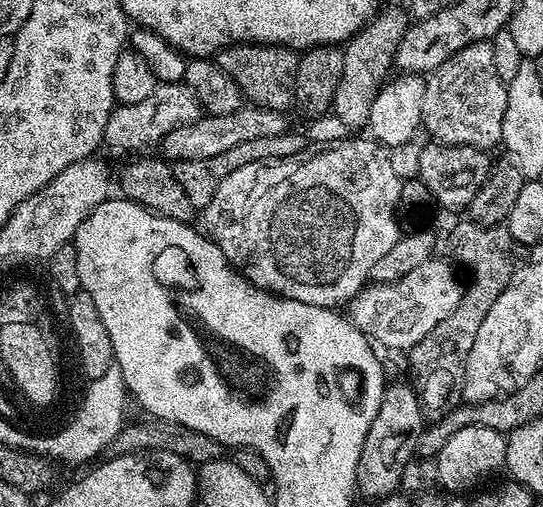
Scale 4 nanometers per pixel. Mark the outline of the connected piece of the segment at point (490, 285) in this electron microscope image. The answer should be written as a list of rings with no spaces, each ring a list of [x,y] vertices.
[[[470,221],[462,222],[448,233],[447,243],[451,246],[450,258],[471,274],[471,280],[468,283],[466,280],[457,309],[453,309],[453,313],[449,313],[449,317],[445,317],[441,325],[436,325],[432,331],[425,333],[425,337],[421,337],[421,341],[417,341],[417,345],[413,345],[406,356],[407,363],[411,366],[409,382],[415,388],[419,406],[431,417],[447,415],[454,407],[460,406],[465,381],[465,361],[469,357],[469,349],[473,349],[477,329],[481,321],[485,321],[485,313],[489,313],[493,301],[501,297],[517,270],[517,263],[511,260],[511,250],[516,250],[517,244],[507,232],[506,226],[482,227]]]

